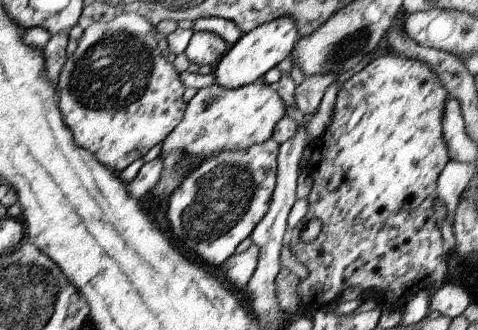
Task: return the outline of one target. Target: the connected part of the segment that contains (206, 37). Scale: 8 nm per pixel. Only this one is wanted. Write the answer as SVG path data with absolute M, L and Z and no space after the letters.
M195 32L185 53L190 63L214 68L228 50L222 37L211 32Z

